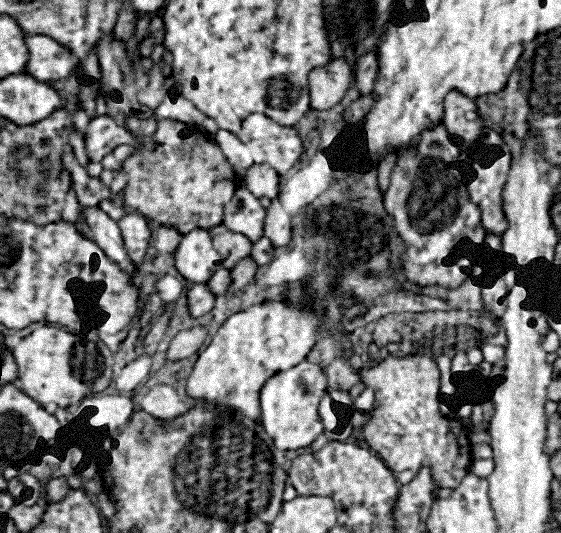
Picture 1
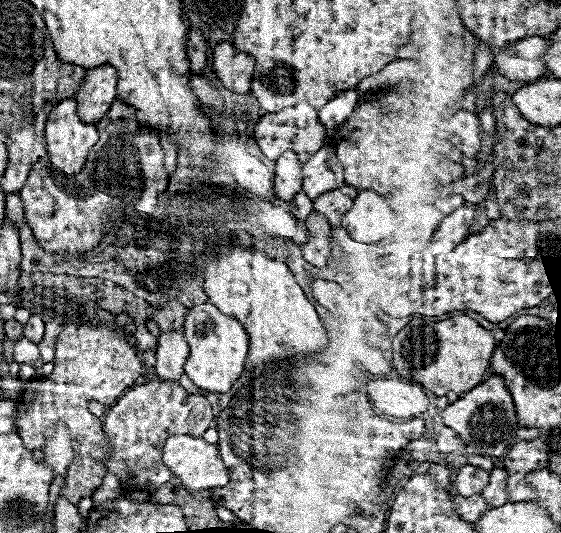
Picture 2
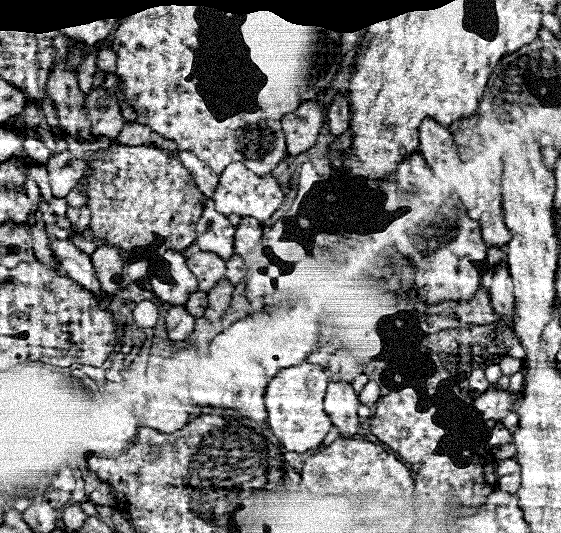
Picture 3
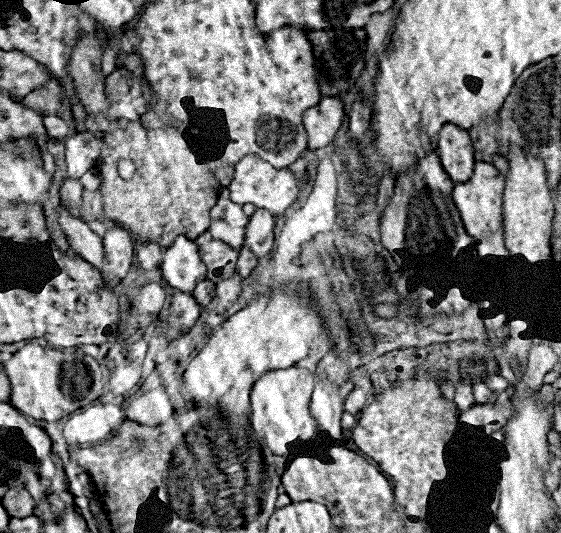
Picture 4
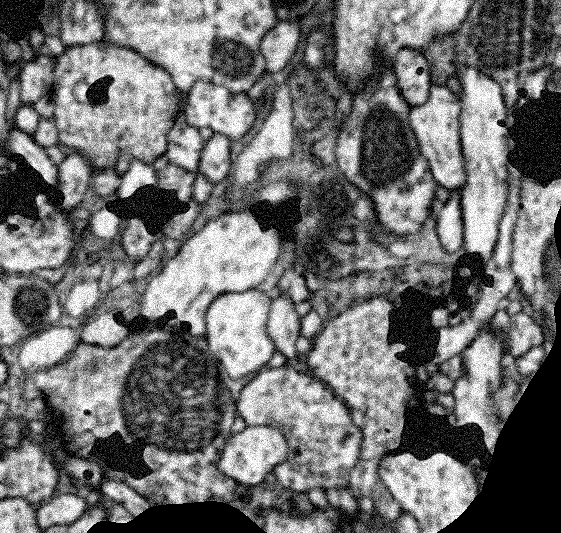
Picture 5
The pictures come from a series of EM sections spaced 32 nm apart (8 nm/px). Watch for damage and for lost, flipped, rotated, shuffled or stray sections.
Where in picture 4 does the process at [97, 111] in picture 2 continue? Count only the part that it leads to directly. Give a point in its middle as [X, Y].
[457, 154]

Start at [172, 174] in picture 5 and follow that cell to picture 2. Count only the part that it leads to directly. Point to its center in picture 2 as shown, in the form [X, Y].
[332, 205]

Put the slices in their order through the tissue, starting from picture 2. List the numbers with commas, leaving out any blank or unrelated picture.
2, 1, 3, 4, 5

